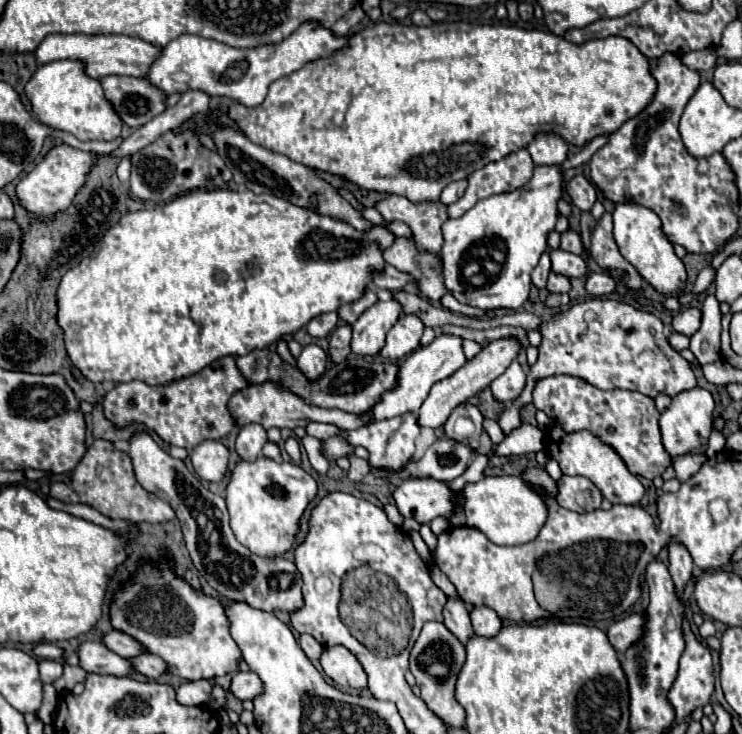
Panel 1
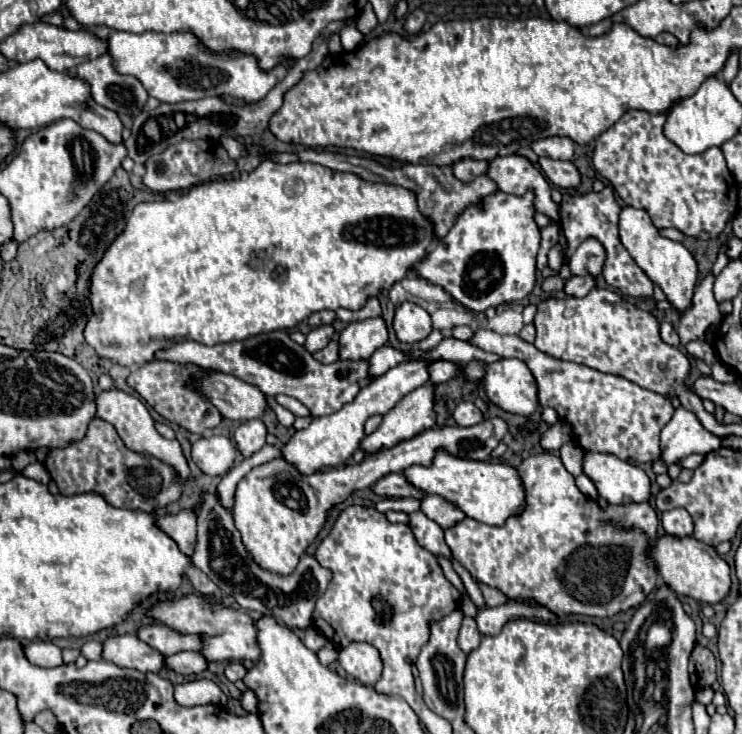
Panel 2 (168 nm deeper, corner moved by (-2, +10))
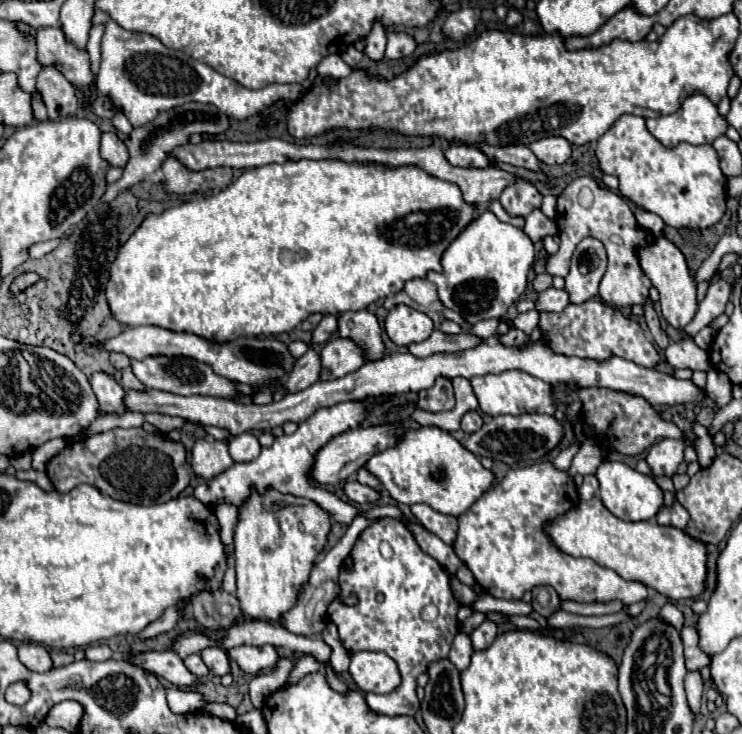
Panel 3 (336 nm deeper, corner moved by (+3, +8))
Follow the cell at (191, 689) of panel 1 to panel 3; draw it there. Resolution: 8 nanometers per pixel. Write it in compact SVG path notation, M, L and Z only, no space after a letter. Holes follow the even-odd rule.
M170 688L168 690L168 706L174 714L188 714L188 712L200 712L206 706L206 700L196 690Z

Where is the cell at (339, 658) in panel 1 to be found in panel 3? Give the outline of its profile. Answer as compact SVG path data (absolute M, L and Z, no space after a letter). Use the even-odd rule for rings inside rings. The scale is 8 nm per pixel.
M356 652L350 658L350 676L362 692L388 694L400 684L396 662L380 652Z

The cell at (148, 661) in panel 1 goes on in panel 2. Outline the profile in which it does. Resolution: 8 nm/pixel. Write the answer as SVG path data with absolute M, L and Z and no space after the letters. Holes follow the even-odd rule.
M179 652L175 656L165 658L165 664L169 670L175 670L179 674L201 674L203 670L207 670L209 662L205 660L205 656L201 652Z

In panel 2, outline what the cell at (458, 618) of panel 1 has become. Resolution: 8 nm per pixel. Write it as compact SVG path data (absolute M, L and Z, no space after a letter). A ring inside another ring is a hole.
M465 616L465 618L463 618L463 624L461 624L461 630L459 630L459 638L457 638L459 648L461 648L465 654L469 654L469 652L473 652L473 648L477 648L479 642L481 642L481 634L479 634L479 630L477 630L475 620L469 618L469 616Z

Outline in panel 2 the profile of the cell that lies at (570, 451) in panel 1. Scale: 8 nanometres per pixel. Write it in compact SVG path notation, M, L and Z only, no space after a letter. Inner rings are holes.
M585 452L583 470L609 504L641 504L651 498L649 476L613 454Z

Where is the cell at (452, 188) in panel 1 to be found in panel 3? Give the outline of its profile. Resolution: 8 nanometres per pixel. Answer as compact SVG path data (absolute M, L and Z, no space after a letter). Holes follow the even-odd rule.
M450 144L450 146L446 146L444 156L452 166L460 166L460 168L488 168L494 164L482 150L478 150L474 146Z

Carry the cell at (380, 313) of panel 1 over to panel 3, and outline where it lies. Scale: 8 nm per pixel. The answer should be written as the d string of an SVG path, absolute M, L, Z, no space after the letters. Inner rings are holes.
M334 338L328 344L324 344L322 352L322 380L336 380L350 372L356 372L364 362L364 348L358 346L350 338Z

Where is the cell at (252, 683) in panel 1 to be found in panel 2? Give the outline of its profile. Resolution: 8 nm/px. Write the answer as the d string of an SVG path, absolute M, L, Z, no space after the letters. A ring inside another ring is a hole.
M227 662L227 664L225 664L225 676L227 676L231 682L243 678L245 674L247 674L247 670L245 670L243 664L239 664L239 662Z

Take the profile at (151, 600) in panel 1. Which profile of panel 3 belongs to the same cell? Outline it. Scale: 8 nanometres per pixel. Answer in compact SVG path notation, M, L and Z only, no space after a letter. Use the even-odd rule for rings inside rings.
M236 646L230 648L230 658L248 674L272 670L278 662L278 654L272 646Z

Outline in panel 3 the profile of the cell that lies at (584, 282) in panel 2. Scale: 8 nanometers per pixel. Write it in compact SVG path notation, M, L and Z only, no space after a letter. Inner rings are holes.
M548 288L544 292L540 292L540 298L536 302L536 310L548 310L548 312L560 312L570 304L570 296L566 290L558 290L558 288Z

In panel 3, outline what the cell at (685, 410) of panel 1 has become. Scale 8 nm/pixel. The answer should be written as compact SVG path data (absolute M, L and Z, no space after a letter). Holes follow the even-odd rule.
M662 438L656 442L646 456L646 462L652 468L652 476L674 476L676 468L684 460L684 448L684 438Z

